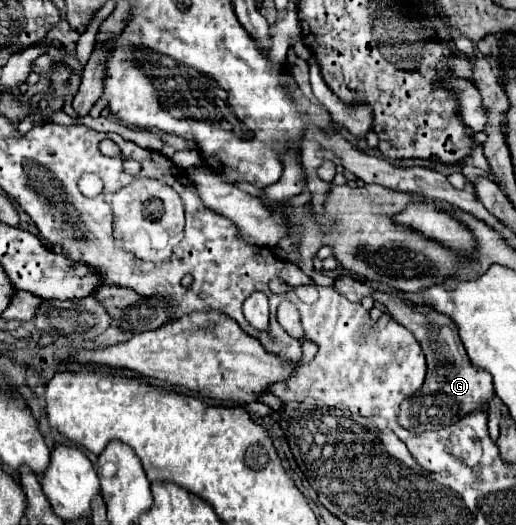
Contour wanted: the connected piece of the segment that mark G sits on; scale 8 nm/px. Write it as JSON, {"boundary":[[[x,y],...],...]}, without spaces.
{"boundary":[[[338,276],[334,290],[352,302],[360,302],[364,296],[372,296],[376,302],[384,304],[386,310],[394,316],[394,320],[398,320],[404,328],[408,328],[414,334],[414,338],[420,342],[428,362],[428,374],[426,374],[424,386],[416,394],[412,394],[408,400],[404,400],[400,406],[398,418],[404,428],[410,428],[412,432],[420,434],[424,430],[450,426],[474,410],[482,410],[482,412],[490,410],[490,400],[496,398],[496,392],[492,388],[492,376],[470,364],[468,354],[464,352],[464,346],[458,338],[456,324],[450,318],[446,318],[444,314],[432,312],[432,308],[426,308],[420,304],[410,306],[398,296],[374,292],[370,286],[360,284],[360,280],[352,276]]]}

